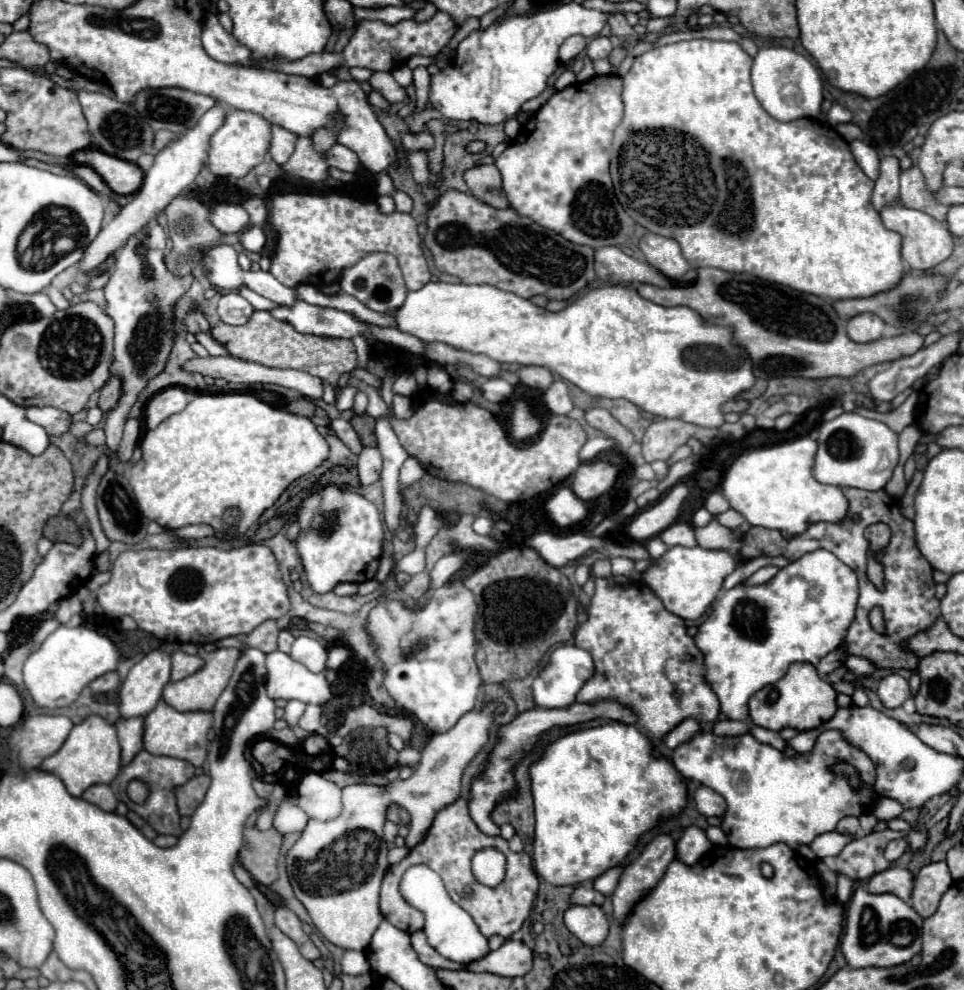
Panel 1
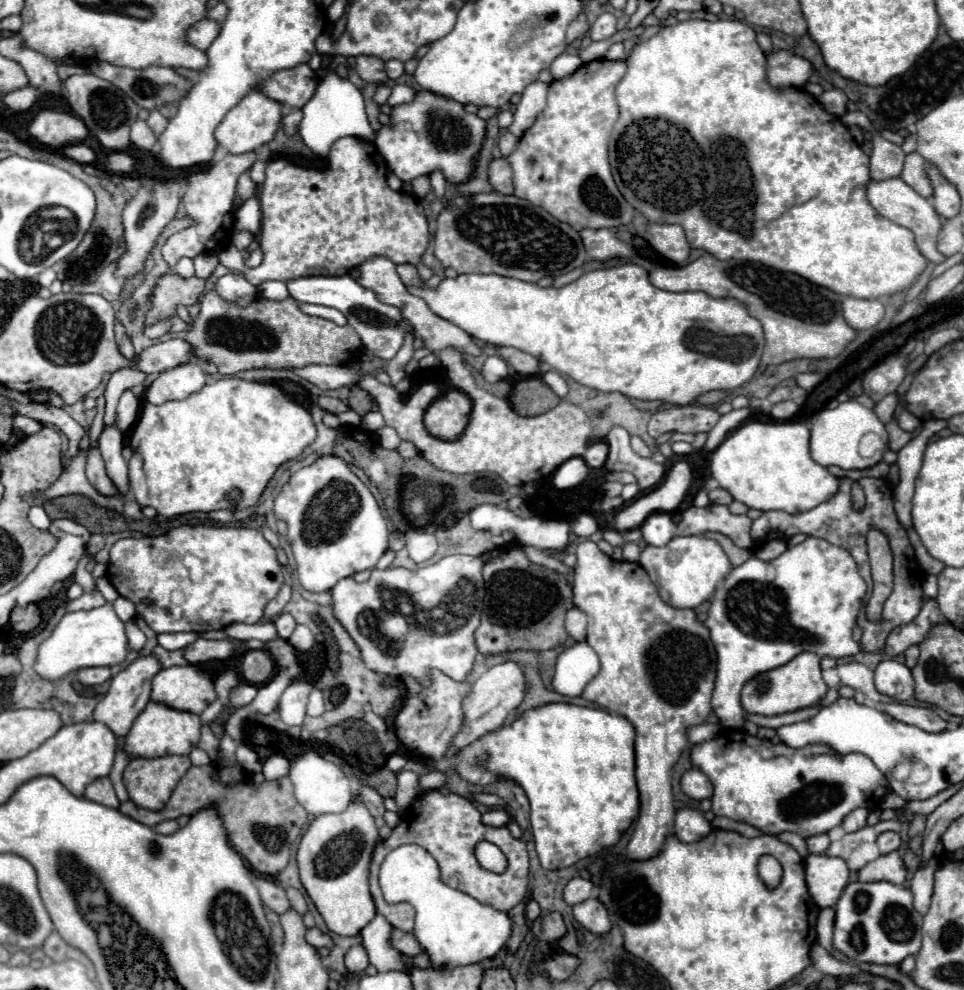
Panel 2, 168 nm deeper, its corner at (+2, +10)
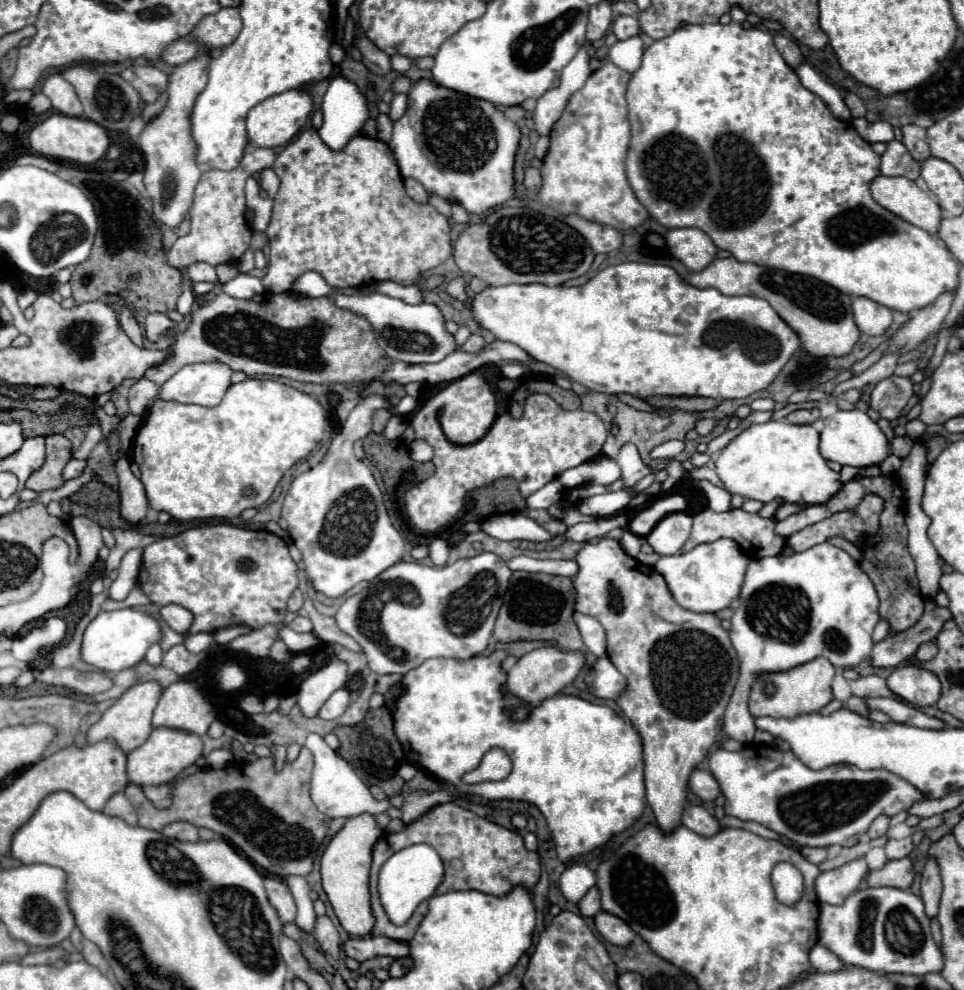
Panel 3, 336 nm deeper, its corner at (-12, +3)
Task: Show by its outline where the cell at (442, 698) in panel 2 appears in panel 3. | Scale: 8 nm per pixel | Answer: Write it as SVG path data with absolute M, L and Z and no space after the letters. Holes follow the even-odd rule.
M494 651L492 655L488 657L474 657L474 659L468 659L468 661L454 661L454 659L428 659L424 661L420 667L408 671L402 679L404 687L406 687L406 693L398 699L396 703L396 711L394 711L394 733L398 737L398 741L402 743L404 747L404 753L408 757L410 763L420 763L424 769L428 769L430 773L434 773L436 777L440 777L442 781L448 781L452 783L460 793L474 793L474 795L480 795L484 799L528 799L528 803L536 805L542 815L546 817L546 823L548 831L550 831L550 837L552 841L556 843L556 853L558 853L558 859L562 863L568 863L572 861L574 857L580 857L580 855L586 855L590 853L592 849L600 847L600 845L606 845L614 835L620 835L622 831L626 831L644 811L646 807L646 791L644 791L644 761L642 761L642 739L638 735L638 731L634 731L632 723L622 719L614 709L606 707L606 705L596 705L596 703L590 703L590 701L584 701L584 699L578 699L578 697L572 697L572 695L556 695L556 697L550 697L546 701L542 701L538 707L534 707L528 715L526 721L512 721L510 723L510 717L504 713L504 709L516 709L518 707L518 699L516 697L510 697L510 695L502 695L500 693L500 687L502 683L506 681L506 673L500 669L500 663L504 661L506 653L504 651ZM490 747L500 747L504 749L512 763L514 763L514 769L512 773L504 779L504 781L486 781L486 783L476 783L476 785L468 785L462 781L464 773L470 771L470 767L478 767L480 759L484 757L484 753L490 749Z

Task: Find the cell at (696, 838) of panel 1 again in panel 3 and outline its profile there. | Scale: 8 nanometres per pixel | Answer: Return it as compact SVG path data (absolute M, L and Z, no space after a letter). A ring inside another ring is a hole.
M688 805L684 809L684 817L682 823L686 827L690 827L690 831L698 833L698 835L716 835L720 831L720 823L716 821L716 817L712 817L704 807L700 805Z

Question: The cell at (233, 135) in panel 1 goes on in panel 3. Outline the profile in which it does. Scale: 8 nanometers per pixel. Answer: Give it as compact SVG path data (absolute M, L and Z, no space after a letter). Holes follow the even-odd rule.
M290 89L284 93L272 95L264 99L262 103L258 103L254 109L250 109L248 119L246 119L248 141L254 143L256 147L270 147L270 149L286 145L300 133L310 113L312 113L312 97L304 89Z

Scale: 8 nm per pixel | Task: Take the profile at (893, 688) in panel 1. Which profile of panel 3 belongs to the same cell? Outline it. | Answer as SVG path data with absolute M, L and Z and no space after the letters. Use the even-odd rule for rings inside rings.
M916 665L896 667L888 677L888 689L914 707L934 705L940 695L940 681L934 673Z

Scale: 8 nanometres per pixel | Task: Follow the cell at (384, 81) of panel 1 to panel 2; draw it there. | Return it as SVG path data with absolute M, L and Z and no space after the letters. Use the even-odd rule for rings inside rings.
M356 56L356 72L366 82L382 84L388 80L388 76L384 72L384 62L376 56Z

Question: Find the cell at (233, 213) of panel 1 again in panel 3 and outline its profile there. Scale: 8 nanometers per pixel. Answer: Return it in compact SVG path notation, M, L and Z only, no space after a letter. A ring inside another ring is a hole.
M252 149L248 151L240 165L232 171L206 171L198 185L196 185L196 197L194 197L194 207L190 209L188 217L190 217L190 233L186 237L180 237L172 249L166 253L166 261L176 267L176 269L184 269L192 263L204 261L210 265L218 265L218 263L234 263L242 257L242 253L248 249L250 245L250 237L252 237L252 229L244 217L244 209L246 209L246 199L244 199L244 183L248 177L260 173L264 167L270 167L274 163L276 155L272 149Z

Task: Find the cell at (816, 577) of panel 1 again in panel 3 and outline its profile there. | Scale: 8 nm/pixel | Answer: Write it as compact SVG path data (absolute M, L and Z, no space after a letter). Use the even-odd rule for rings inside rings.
M830 543L792 557L750 561L730 619L730 641L740 661L740 677L724 713L726 735L752 743L756 727L748 711L748 697L758 675L788 671L816 657L826 657L834 667L856 667L870 657L872 631L878 621L874 583L846 551Z

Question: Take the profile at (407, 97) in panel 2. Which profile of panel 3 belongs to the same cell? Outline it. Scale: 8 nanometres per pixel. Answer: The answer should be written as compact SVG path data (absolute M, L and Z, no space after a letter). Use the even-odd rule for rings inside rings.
M398 93L398 95L392 99L392 103L390 103L390 119L392 119L392 121L400 119L400 117L404 115L406 107L408 107L408 95L406 95L406 93Z

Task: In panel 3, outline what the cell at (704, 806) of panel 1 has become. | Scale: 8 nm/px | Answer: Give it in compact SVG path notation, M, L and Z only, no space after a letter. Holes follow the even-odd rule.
M696 769L690 775L690 789L702 799L702 801L714 801L720 795L720 785L718 781L712 777L712 773L708 771L700 771Z

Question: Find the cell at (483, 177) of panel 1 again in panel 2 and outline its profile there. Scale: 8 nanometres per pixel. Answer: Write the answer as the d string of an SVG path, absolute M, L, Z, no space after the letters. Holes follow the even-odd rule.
M504 158L492 160L492 164L488 166L488 174L490 174L490 184L496 188L496 192L500 192L500 194L512 194L514 192L512 168Z

